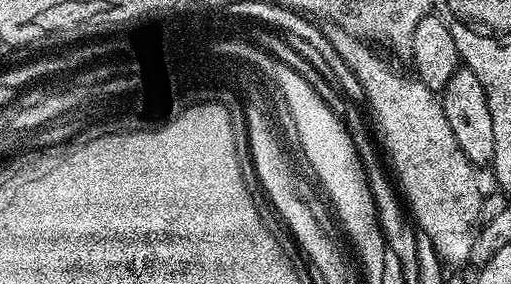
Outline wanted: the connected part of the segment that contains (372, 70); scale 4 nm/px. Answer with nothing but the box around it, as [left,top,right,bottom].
[319,19,483,267]

